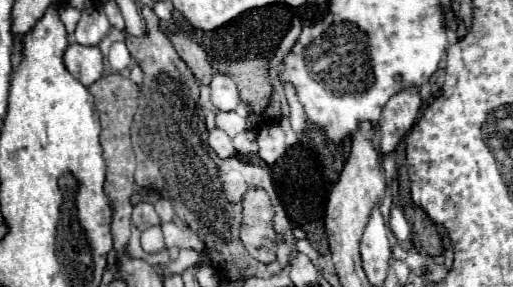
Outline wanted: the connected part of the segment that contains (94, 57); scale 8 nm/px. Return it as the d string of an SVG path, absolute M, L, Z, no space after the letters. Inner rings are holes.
M71 44L65 50L65 66L67 70L83 84L91 86L99 78L103 78L103 54L99 46L81 46Z

